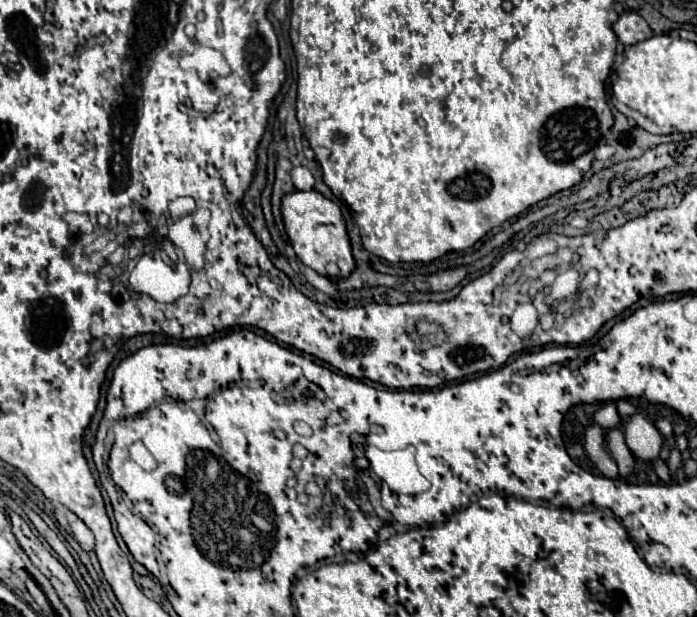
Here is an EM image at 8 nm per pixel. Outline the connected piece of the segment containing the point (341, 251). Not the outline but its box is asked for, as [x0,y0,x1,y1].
[281,191,355,279]

